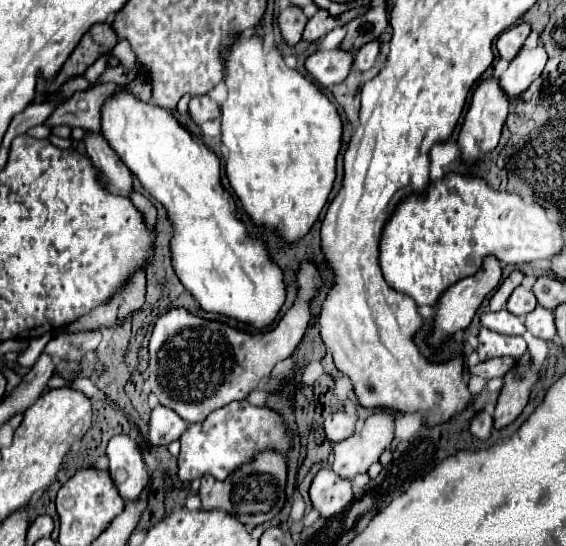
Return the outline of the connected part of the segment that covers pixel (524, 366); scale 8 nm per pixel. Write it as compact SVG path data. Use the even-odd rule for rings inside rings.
M529 354L521 356L517 360L517 364L505 374L505 384L493 414L493 422L495 428L505 428L509 426L525 408L527 400L529 400L529 392L537 382L537 372L531 370L529 364Z

